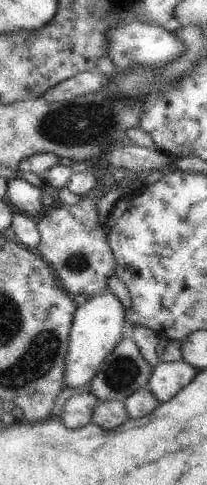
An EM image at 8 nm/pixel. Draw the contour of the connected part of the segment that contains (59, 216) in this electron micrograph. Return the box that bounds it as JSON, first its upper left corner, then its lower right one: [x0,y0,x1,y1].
[35,186,117,299]

